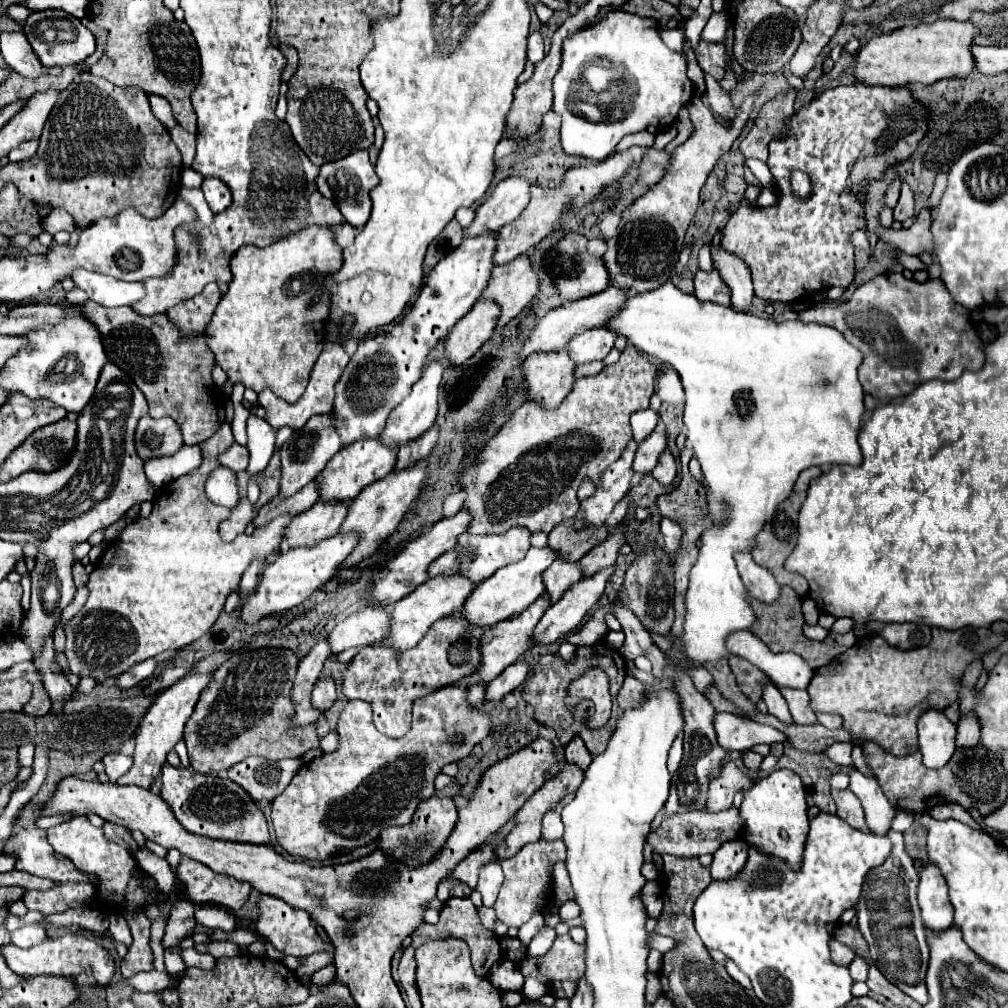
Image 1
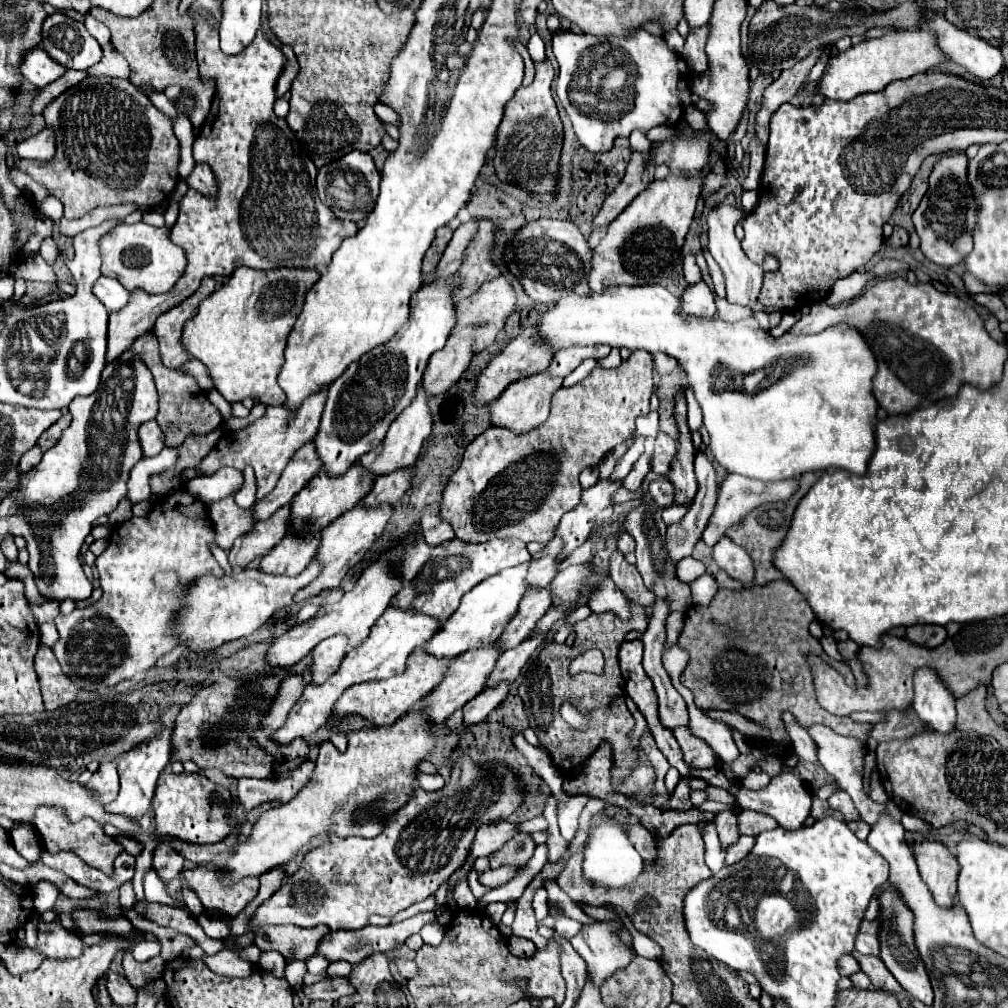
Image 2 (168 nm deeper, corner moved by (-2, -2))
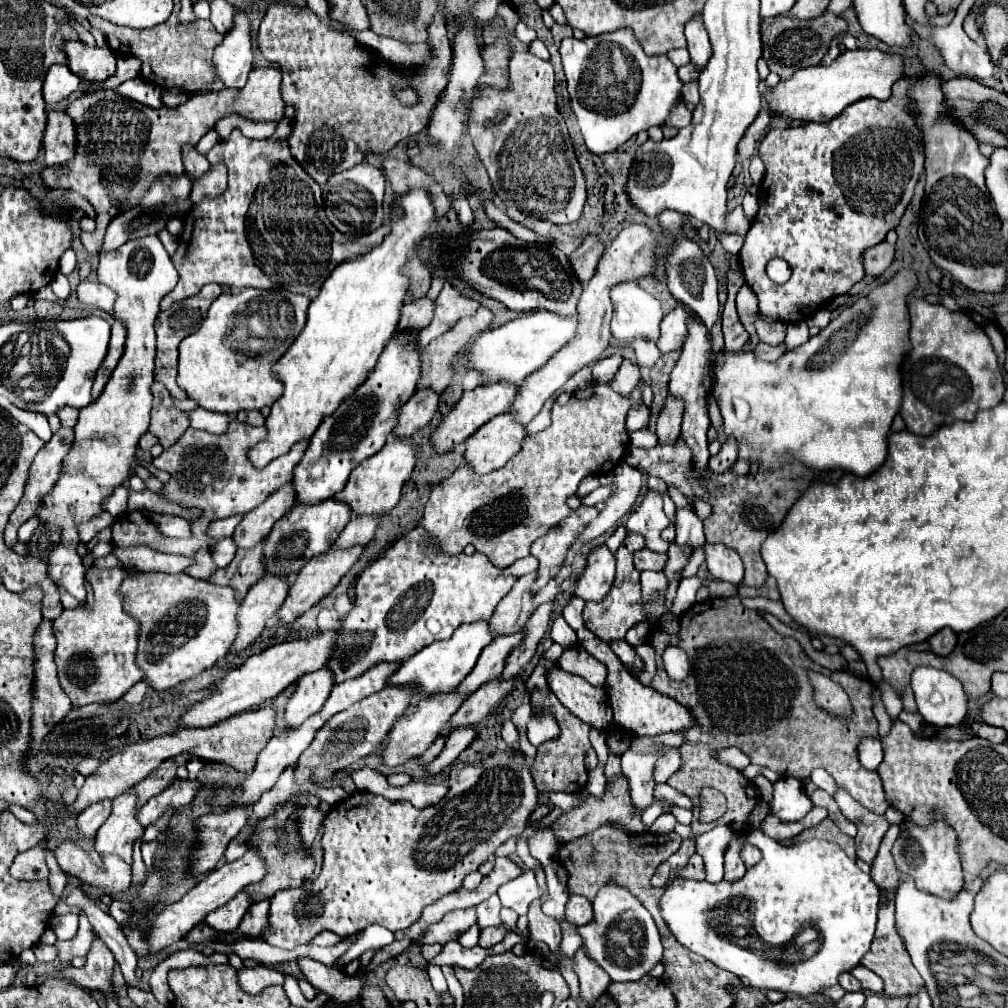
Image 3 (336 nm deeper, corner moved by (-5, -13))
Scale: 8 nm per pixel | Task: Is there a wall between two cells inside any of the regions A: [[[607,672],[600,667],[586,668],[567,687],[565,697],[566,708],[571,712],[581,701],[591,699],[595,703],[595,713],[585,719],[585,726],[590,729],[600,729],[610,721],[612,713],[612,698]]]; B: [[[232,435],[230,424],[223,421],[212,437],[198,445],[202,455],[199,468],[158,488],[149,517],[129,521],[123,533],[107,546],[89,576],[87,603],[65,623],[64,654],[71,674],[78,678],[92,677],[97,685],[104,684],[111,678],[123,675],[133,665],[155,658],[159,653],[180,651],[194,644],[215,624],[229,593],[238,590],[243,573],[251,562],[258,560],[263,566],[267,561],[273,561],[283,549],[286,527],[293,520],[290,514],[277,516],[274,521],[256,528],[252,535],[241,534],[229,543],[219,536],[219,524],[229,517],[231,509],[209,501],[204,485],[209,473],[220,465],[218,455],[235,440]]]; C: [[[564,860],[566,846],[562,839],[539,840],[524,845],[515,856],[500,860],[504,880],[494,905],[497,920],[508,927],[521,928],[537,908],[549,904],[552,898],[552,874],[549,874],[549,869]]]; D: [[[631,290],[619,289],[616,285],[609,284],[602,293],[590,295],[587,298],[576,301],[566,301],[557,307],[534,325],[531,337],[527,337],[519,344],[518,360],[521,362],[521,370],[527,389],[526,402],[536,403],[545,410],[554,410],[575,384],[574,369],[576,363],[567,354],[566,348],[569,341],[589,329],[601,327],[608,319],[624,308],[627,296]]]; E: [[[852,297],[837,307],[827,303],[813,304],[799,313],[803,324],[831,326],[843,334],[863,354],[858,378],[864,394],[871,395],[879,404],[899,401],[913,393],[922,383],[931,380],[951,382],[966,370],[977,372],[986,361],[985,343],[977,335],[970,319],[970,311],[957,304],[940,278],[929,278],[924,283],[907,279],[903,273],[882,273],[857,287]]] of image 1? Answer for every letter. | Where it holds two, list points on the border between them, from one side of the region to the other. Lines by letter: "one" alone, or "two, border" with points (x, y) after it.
A: one
B: one
C: one
D: two, border (565, 350), (531, 353), (521, 362)
E: one

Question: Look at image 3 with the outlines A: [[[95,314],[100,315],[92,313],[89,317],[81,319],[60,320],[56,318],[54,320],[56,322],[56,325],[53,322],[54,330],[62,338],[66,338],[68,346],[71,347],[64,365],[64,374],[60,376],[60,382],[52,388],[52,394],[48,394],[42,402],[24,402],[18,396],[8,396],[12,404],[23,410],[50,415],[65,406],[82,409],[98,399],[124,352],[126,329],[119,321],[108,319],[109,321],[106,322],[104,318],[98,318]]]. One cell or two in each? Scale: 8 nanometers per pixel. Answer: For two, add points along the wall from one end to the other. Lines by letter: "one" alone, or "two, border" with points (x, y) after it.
A: two, border (112, 320), (106, 353), (93, 375), (90, 391), (91, 402)

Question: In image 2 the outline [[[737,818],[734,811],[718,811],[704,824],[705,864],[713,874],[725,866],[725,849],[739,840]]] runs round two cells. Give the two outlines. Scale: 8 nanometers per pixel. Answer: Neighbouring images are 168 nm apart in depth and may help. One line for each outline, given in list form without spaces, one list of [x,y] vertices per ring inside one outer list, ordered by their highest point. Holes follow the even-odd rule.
[[[718,811],[711,822],[716,827],[721,846],[725,849],[739,840],[740,834],[738,834],[737,818],[734,811]]]
[[[711,821],[704,824],[704,832],[702,837],[705,842],[704,860],[705,864],[713,874],[719,872],[725,866],[725,848],[721,846],[716,827]]]

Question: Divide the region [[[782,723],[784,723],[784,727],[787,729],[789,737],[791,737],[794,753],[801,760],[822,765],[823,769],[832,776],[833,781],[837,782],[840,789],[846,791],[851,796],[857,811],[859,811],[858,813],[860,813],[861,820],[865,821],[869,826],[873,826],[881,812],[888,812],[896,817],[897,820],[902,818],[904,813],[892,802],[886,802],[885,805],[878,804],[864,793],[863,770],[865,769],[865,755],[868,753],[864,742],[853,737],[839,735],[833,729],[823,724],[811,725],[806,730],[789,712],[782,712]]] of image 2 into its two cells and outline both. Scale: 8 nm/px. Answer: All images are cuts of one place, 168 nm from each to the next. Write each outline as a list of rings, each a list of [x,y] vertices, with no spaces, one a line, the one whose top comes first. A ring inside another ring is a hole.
[[[782,712],[782,723],[792,741],[792,749],[801,760],[811,763],[818,763],[817,746],[815,741],[809,736],[808,730],[789,712]]]
[[[814,724],[808,728],[809,736],[815,741],[818,752],[818,764],[822,765],[823,769],[832,776],[833,781],[837,782],[840,789],[846,791],[851,796],[855,807],[857,807],[858,813],[860,813],[860,819],[865,821],[869,826],[873,826],[877,822],[877,818],[881,812],[888,812],[897,820],[902,818],[904,814],[899,810],[892,802],[886,802],[886,804],[878,804],[872,801],[863,789],[863,770],[865,769],[865,755],[868,753],[868,749],[864,742],[859,741],[853,737],[846,737],[839,735],[833,731],[833,729],[826,727],[823,724]]]

